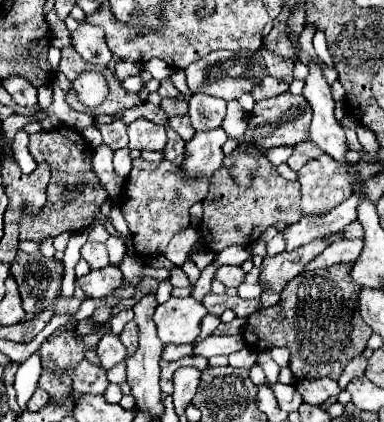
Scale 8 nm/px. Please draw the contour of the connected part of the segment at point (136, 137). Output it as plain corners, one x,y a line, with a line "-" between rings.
140,118
128,126
130,148
132,150
156,150
162,152
166,146
166,128
158,126
146,118

